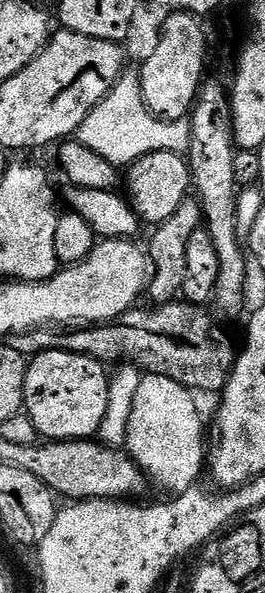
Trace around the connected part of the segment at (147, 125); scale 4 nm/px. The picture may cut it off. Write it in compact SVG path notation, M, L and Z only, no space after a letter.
M124 74L115 83L111 93L85 118L79 127L77 140L113 165L130 166L145 154L186 153L191 144L191 126L186 119L165 121L155 116L143 100L140 77Z

